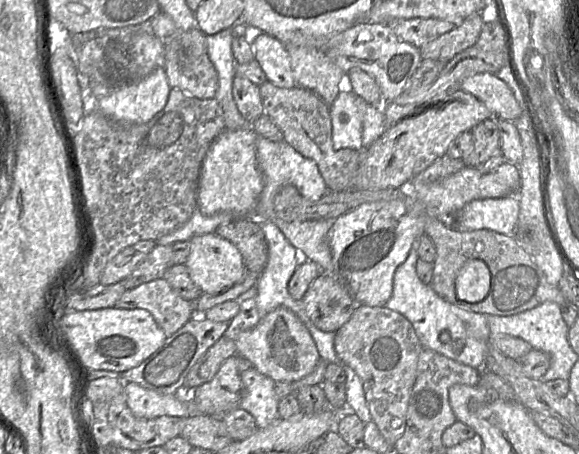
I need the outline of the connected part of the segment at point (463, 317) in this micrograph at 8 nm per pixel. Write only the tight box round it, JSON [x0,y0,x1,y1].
[385,240,490,368]

